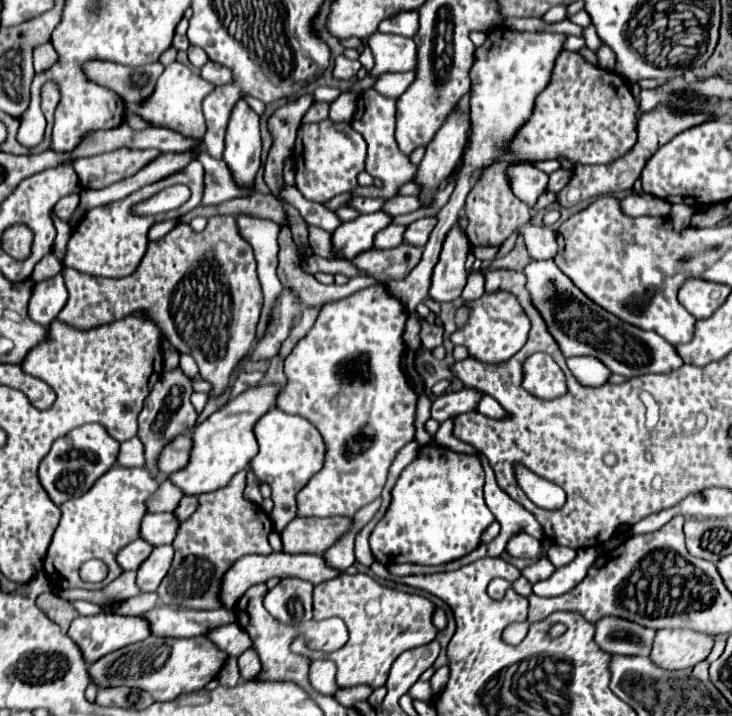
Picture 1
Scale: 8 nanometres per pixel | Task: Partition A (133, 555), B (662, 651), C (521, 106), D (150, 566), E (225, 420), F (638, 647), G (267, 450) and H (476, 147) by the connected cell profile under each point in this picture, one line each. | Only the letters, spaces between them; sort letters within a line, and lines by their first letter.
A
B
C H
D
E
F
G

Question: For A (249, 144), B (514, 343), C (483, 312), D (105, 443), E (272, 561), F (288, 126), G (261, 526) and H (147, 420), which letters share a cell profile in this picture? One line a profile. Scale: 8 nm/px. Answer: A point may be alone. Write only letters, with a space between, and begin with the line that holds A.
A
B C
D
E
F
G
H

